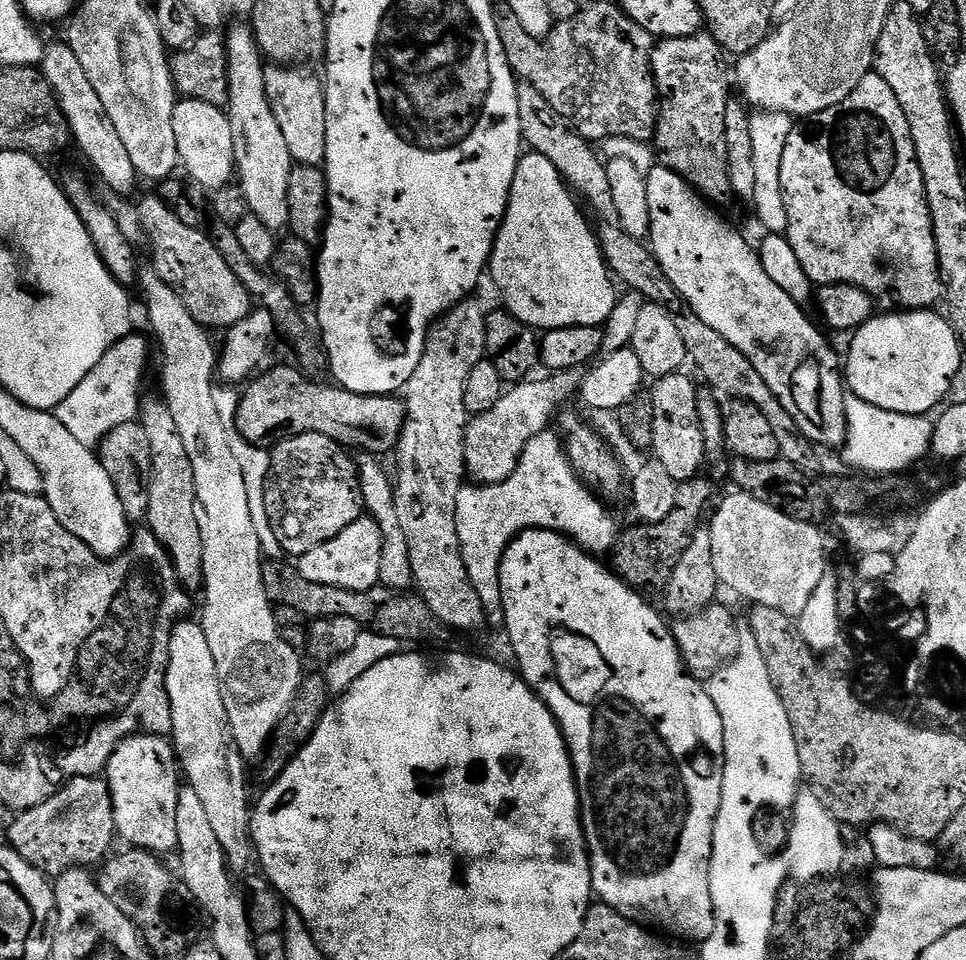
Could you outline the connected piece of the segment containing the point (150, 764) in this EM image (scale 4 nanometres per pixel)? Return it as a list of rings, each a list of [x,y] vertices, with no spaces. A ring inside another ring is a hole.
[[[147,734],[126,737],[110,758],[107,776],[106,786],[112,791],[119,839],[136,850],[175,853],[179,849],[176,823],[182,776],[171,739]]]

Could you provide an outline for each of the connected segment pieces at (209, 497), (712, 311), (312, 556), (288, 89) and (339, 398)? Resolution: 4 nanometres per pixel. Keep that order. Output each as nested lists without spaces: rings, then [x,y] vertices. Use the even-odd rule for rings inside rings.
[[[149,274],[144,280],[144,304],[148,307],[152,332],[164,351],[164,369],[160,372],[160,384],[164,387],[162,399],[178,426],[178,434],[182,434],[186,454],[190,454],[190,466],[194,466],[194,490],[202,530],[204,563],[204,613],[198,616],[198,622],[206,634],[206,642],[210,642],[210,654],[214,654],[214,666],[224,692],[234,742],[245,761],[256,762],[263,757],[276,727],[291,712],[292,703],[300,693],[300,656],[284,641],[276,625],[276,616],[272,613],[274,605],[263,588],[265,561],[260,551],[258,530],[254,530],[254,518],[250,518],[250,497],[246,495],[246,478],[242,478],[242,462],[238,462],[233,433],[229,425],[222,422],[222,414],[218,414],[217,385],[212,384],[212,374],[214,378],[218,368],[218,348],[208,337],[211,336],[209,329],[193,318],[190,310],[186,310],[186,302],[182,302],[175,290],[155,274]]]
[[[654,166],[644,177],[646,182],[646,203],[650,206],[650,230],[647,239],[656,261],[662,266],[666,278],[682,294],[682,298],[710,326],[718,330],[730,346],[742,350],[748,361],[762,374],[766,386],[774,390],[778,402],[786,406],[786,414],[798,422],[811,444],[824,448],[843,449],[844,439],[848,436],[846,422],[846,384],[842,379],[842,364],[836,361],[836,352],[828,345],[828,340],[812,325],[812,320],[796,305],[796,296],[782,290],[762,270],[760,253],[748,245],[748,240],[740,232],[735,232],[709,201],[705,200],[692,185],[674,170],[663,166]]]
[[[371,518],[355,520],[338,538],[314,546],[304,556],[299,557],[298,567],[303,577],[323,586],[338,586],[345,590],[370,590],[380,584],[378,565],[382,562],[382,530]]]
[[[300,66],[265,67],[266,97],[297,165],[323,165],[326,154],[326,102],[324,84]]]
[[[288,364],[263,372],[251,381],[253,384],[248,389],[240,392],[234,428],[238,434],[240,431],[239,437],[245,443],[272,446],[291,436],[313,432],[326,434],[349,450],[364,448],[360,450],[381,454],[391,453],[399,442],[404,421],[408,418],[405,401],[399,395],[367,396],[348,392],[332,382],[319,384],[316,381],[319,379]]]

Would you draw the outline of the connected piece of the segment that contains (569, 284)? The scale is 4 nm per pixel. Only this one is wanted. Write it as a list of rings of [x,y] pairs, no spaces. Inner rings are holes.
[[[531,150],[521,155],[510,186],[508,209],[492,245],[490,276],[492,272],[496,288],[504,299],[503,307],[517,316],[522,324],[537,330],[569,328],[575,324],[598,328],[606,324],[618,303],[617,285],[604,262],[593,225],[588,225],[587,218],[580,213],[581,205],[578,200],[576,205],[575,199],[577,197],[564,183],[550,158],[542,158],[542,154]]]

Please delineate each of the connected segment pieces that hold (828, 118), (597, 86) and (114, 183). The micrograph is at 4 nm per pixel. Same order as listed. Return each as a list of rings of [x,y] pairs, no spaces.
[[[875,70],[868,72],[858,86],[838,106],[830,106],[830,110],[822,110],[818,114],[801,119],[786,138],[786,150],[782,150],[782,194],[784,209],[788,219],[786,233],[790,246],[794,246],[794,254],[798,254],[798,262],[802,262],[802,270],[812,279],[813,285],[831,286],[834,284],[852,284],[872,297],[884,310],[932,310],[944,298],[944,284],[940,280],[940,259],[938,246],[934,240],[934,226],[930,218],[930,206],[926,202],[922,170],[918,166],[918,158],[914,150],[914,142],[910,138],[910,122],[906,122],[906,114],[902,114],[902,106],[898,106],[898,98],[894,98],[894,90],[886,86],[886,78],[882,78]]]
[[[506,2],[495,5],[498,38],[502,38],[502,50],[506,54],[512,74],[517,81],[534,86],[554,110],[572,123],[572,127],[584,140],[599,142],[607,137],[633,137],[649,143],[655,139],[659,116],[659,96],[652,72],[652,51],[656,40],[648,30],[634,22],[617,3],[587,3],[574,17],[557,21],[545,40],[532,38],[522,30],[514,10]]]
[[[66,42],[60,44],[49,43],[44,50],[44,59],[38,65],[39,71],[44,73],[46,82],[52,88],[52,93],[56,95],[56,101],[60,104],[60,109],[65,118],[68,119],[68,129],[72,132],[75,147],[80,147],[80,152],[92,163],[92,168],[117,192],[120,196],[128,196],[136,188],[138,177],[134,162],[130,162],[130,154],[126,150],[126,145],[122,143],[122,137],[118,135],[118,130],[114,130],[114,122],[110,122],[110,114],[106,114],[106,106],[102,106],[102,98],[94,91],[94,86],[90,86],[90,78],[86,78],[86,70],[78,63],[78,58],[74,50]]]

